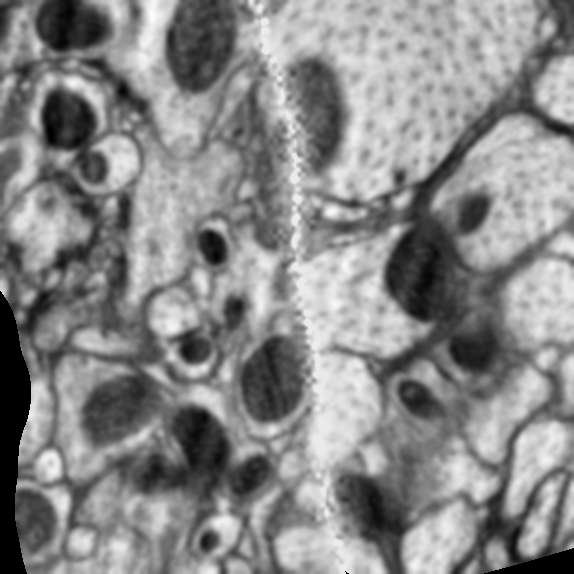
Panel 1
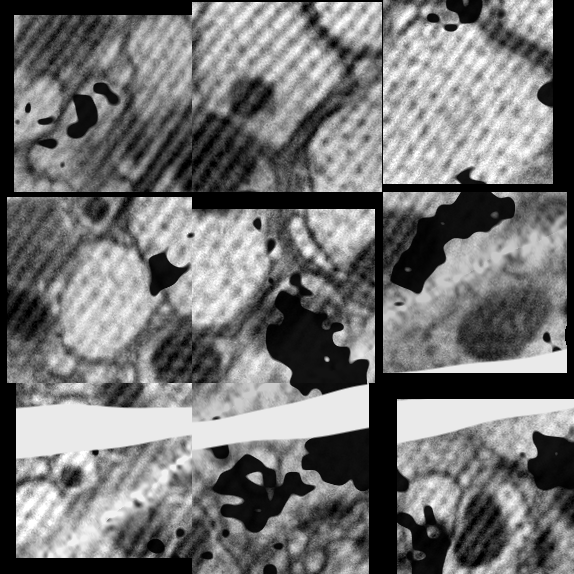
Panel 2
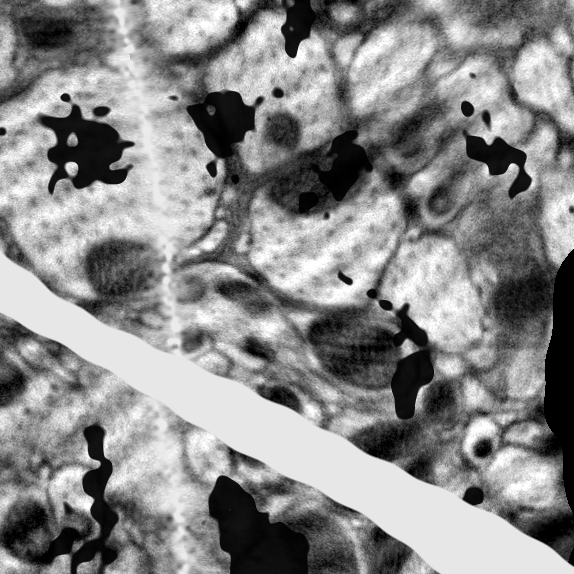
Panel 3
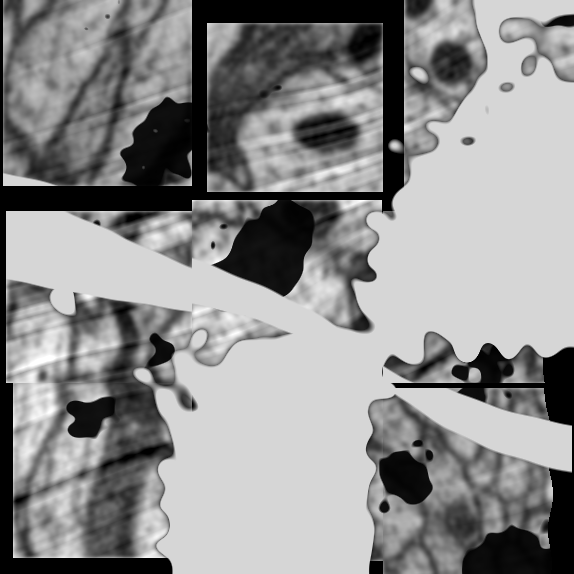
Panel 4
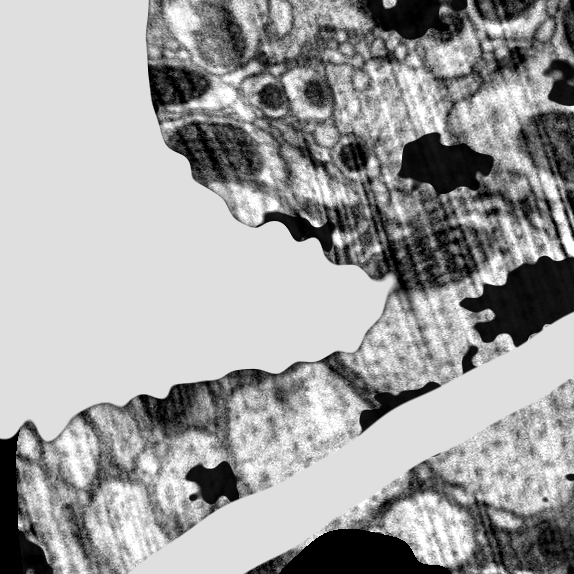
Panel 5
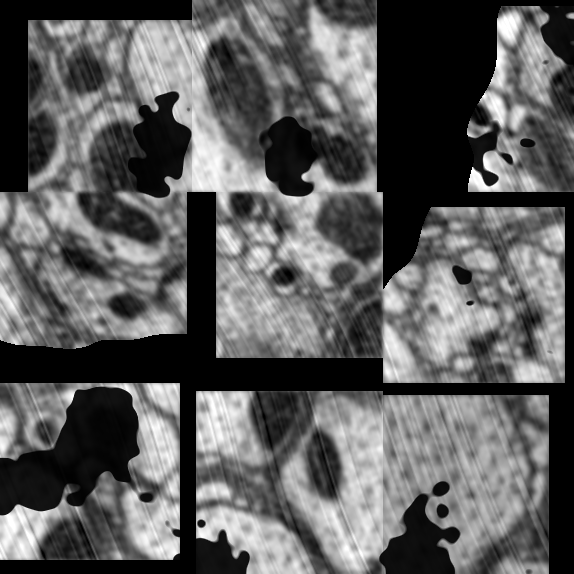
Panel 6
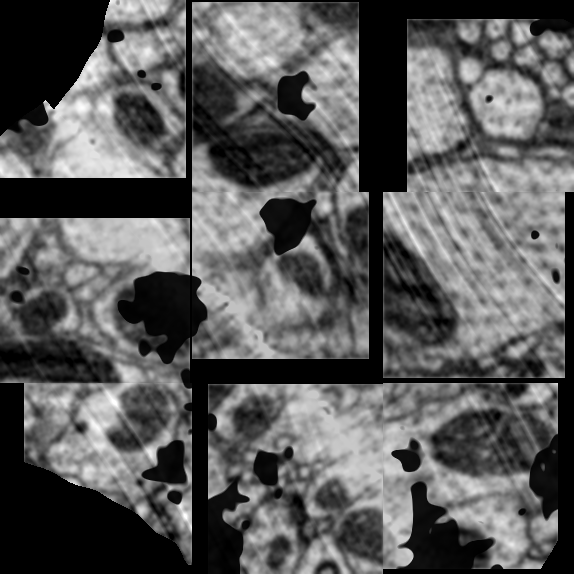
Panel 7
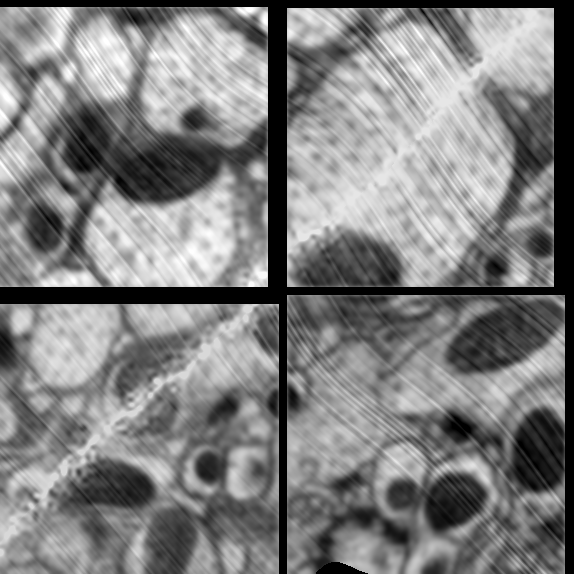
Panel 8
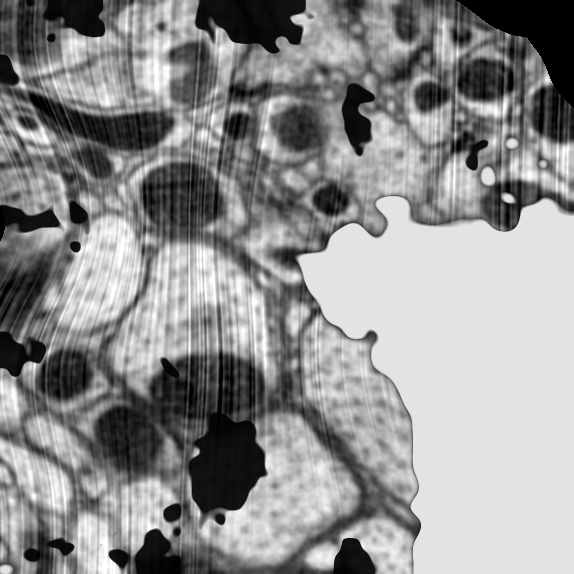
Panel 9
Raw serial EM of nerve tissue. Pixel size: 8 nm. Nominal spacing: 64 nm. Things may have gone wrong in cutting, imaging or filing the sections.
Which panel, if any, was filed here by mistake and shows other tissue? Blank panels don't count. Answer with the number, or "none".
4

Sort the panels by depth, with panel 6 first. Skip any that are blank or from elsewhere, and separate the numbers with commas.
6, 2, 3, 1, 8, 5, 7, 9

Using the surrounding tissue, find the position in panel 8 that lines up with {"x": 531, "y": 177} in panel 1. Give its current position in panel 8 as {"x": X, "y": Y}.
{"x": 203, "y": 70}

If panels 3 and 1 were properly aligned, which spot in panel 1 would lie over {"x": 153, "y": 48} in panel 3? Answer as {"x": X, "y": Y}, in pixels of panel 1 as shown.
{"x": 535, "y": 67}

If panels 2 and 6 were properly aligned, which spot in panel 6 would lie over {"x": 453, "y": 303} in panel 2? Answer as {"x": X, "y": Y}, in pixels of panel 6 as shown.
{"x": 267, "y": 45}

